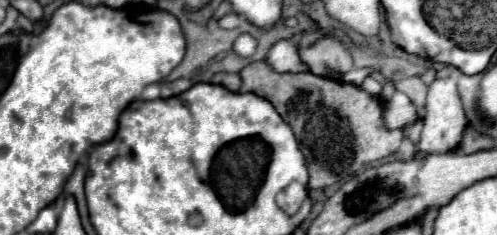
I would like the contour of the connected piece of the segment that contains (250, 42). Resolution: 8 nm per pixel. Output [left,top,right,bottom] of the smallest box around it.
[234,34,256,56]

